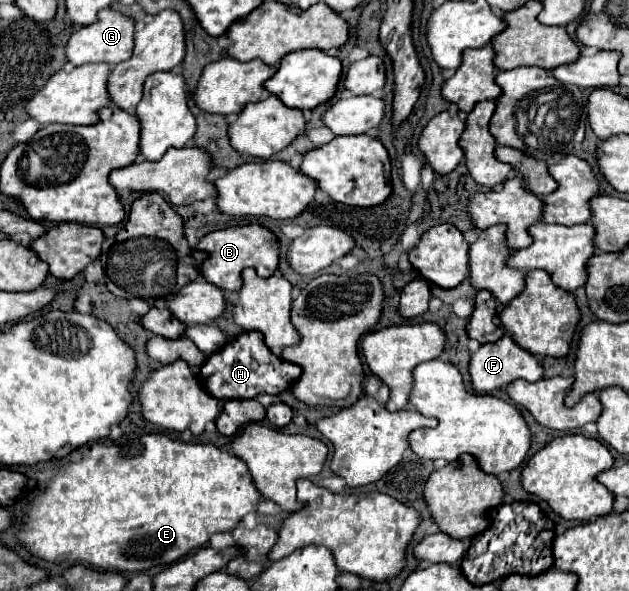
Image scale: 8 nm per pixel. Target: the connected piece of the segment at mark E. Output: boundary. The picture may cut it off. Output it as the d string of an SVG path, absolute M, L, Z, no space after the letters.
M143 435L137 437L135 441L129 441L125 445L103 445L103 443L95 443L89 451L87 459L81 459L77 463L69 463L67 467L61 467L47 483L45 491L41 495L37 495L37 499L27 507L25 517L23 517L23 525L17 533L17 541L33 555L45 561L71 561L71 563L83 563L95 569L103 569L103 571L123 571L123 573L139 573L139 571L149 571L151 567L157 565L169 565L177 559L183 559L185 555L189 555L191 551L203 547L209 537L213 533L221 533L221 531L231 531L241 519L243 515L255 511L257 501L261 499L259 491L255 491L253 481L249 477L249 471L243 463L239 463L237 457L233 457L233 453L229 451L219 451L213 445L195 445L195 443L183 443L183 441L173 441L167 435Z

